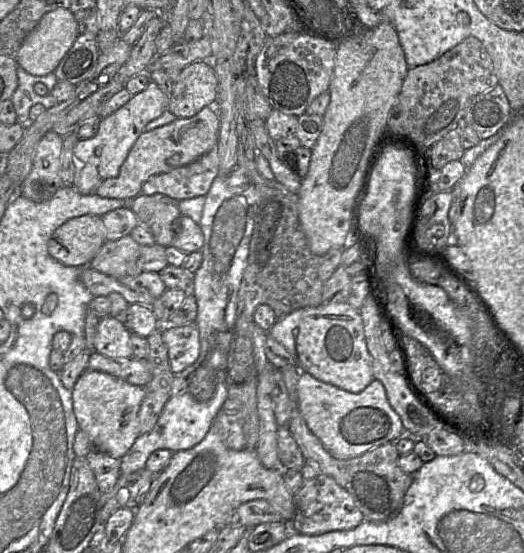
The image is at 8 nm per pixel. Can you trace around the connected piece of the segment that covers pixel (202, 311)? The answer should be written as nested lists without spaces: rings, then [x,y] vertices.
[[[239,168],[228,175],[218,175],[206,196],[178,201],[181,215],[189,216],[203,233],[202,263],[192,276],[191,293],[197,303],[195,323],[199,331],[198,359],[174,374],[170,398],[151,431],[140,434],[121,458],[121,475],[145,468],[148,457],[158,449],[179,452],[201,442],[216,414],[228,398],[226,376],[228,353],[233,338],[238,291],[247,266],[249,243],[258,206],[258,190]]]

